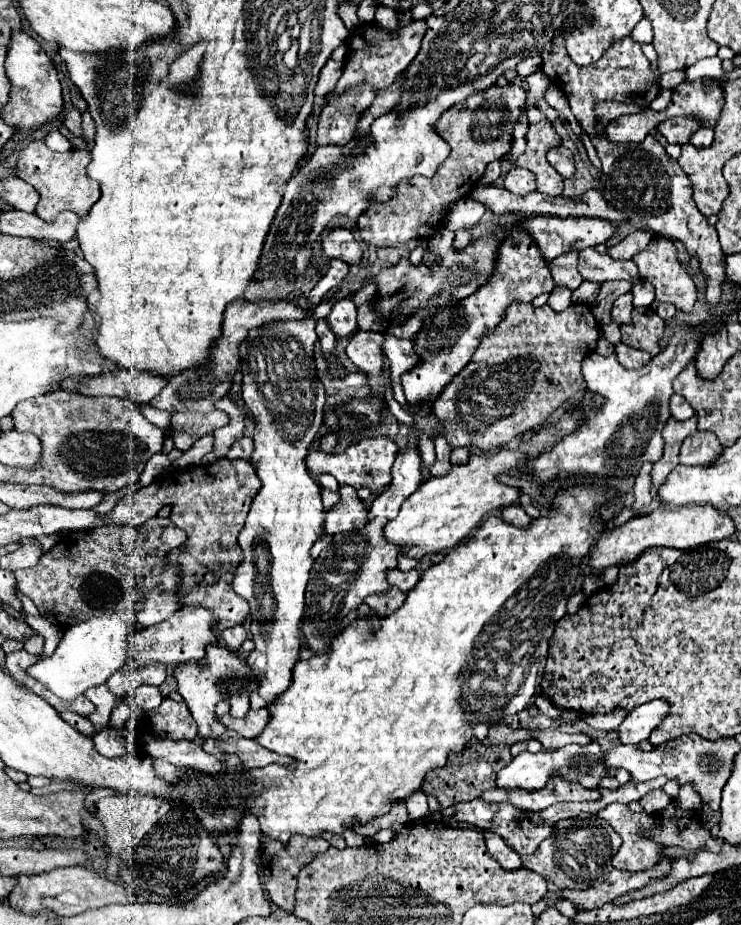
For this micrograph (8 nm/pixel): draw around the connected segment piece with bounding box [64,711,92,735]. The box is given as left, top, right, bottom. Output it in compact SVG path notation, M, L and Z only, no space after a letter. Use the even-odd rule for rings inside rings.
M66 711L66 717L64 719L68 723L72 723L72 727L76 727L80 733L92 735L92 727L86 727L86 717L80 717L80 715L74 715L72 711Z

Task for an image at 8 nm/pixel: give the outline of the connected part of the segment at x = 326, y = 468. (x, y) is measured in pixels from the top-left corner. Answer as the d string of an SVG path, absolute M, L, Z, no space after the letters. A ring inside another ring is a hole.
M364 439L358 445L348 447L344 453L324 453L324 451L308 451L306 455L306 467L310 475L320 477L322 473L330 473L336 477L340 485L350 485L350 487L368 487L372 491L384 491L384 487L390 483L390 469L394 465L396 457L396 443L390 439Z

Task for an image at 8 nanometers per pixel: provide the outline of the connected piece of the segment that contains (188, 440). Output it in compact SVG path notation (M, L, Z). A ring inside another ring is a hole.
M212 411L212 413L176 413L172 415L172 439L174 445L182 451L190 449L194 441L198 441L202 435L212 433L218 427L224 427L230 421L228 413L224 411Z

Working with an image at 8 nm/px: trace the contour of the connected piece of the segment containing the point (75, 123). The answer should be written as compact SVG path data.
M70 107L68 111L66 111L66 117L64 117L64 125L70 129L70 133L74 133L74 135L78 135L78 137L82 137L82 131L80 131L80 113L78 113L78 109L76 107Z

